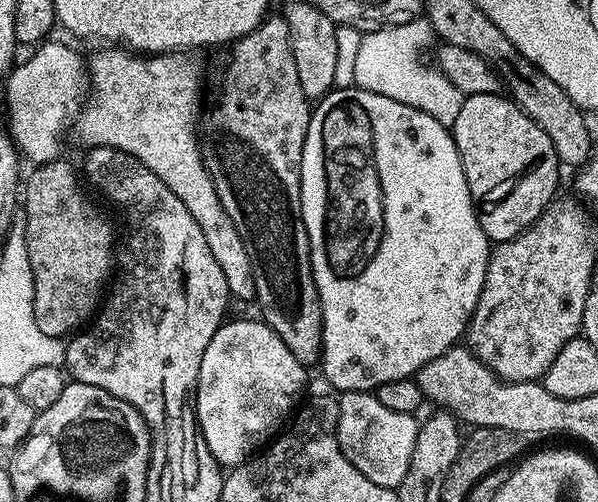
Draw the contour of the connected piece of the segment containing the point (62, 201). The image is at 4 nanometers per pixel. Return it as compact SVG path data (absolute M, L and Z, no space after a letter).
M64 159L46 161L44 165L36 166L32 171L34 173L30 175L29 182L27 177L23 185L23 213L25 209L23 232L27 245L25 257L30 260L28 276L33 279L35 323L46 335L64 338L80 330L94 316L102 300L103 286L109 277L109 274L107 275L109 261L111 265L109 225L101 218L100 211L93 209L92 203L85 198L85 193L81 190L82 182L79 177L77 182L72 167Z

